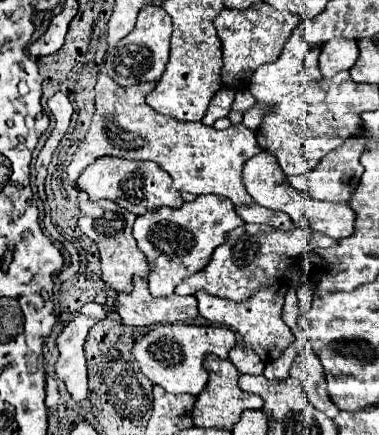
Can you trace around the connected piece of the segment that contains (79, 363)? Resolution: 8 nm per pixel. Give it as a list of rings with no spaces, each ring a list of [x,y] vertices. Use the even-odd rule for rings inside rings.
[[[86,303],[56,339],[56,349],[60,353],[56,363],[56,375],[58,379],[64,381],[74,401],[84,401],[88,397],[84,341],[90,327],[104,317],[106,317],[106,311],[102,305]]]

